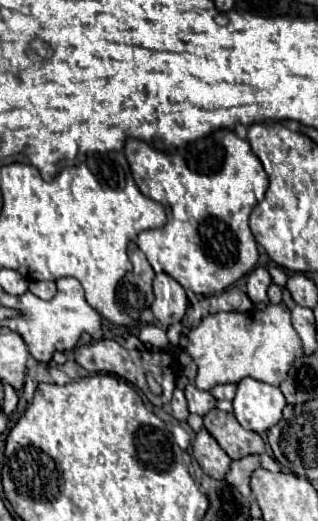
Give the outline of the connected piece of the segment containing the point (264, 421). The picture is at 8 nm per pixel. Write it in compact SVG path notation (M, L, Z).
M243 379L237 383L237 395L233 399L235 417L241 427L255 433L265 433L281 421L281 411L287 405L279 387Z

